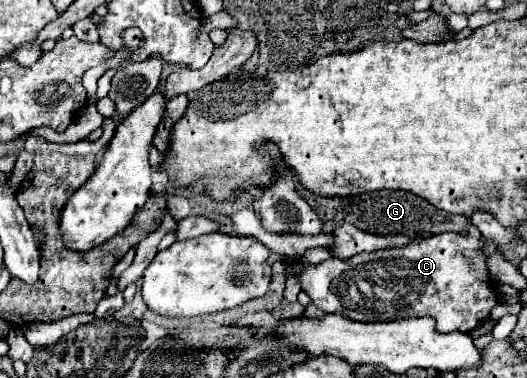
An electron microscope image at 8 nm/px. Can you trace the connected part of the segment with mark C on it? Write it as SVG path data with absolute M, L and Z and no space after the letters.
M471 227L465 235L459 233L441 233L421 243L409 243L403 247L393 247L375 253L359 253L351 259L327 259L317 265L303 265L301 261L291 263L291 273L299 279L301 289L309 293L315 307L325 313L347 315L353 321L375 323L375 321L395 321L409 317L433 317L437 321L439 333L451 331L473 331L477 323L489 319L491 309L499 303L493 279L487 273L485 257L481 255L481 233Z

